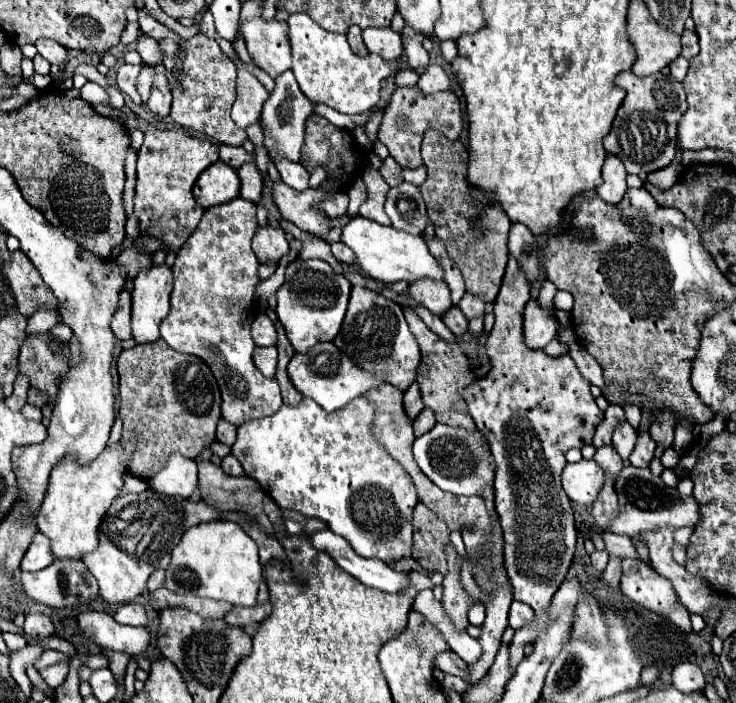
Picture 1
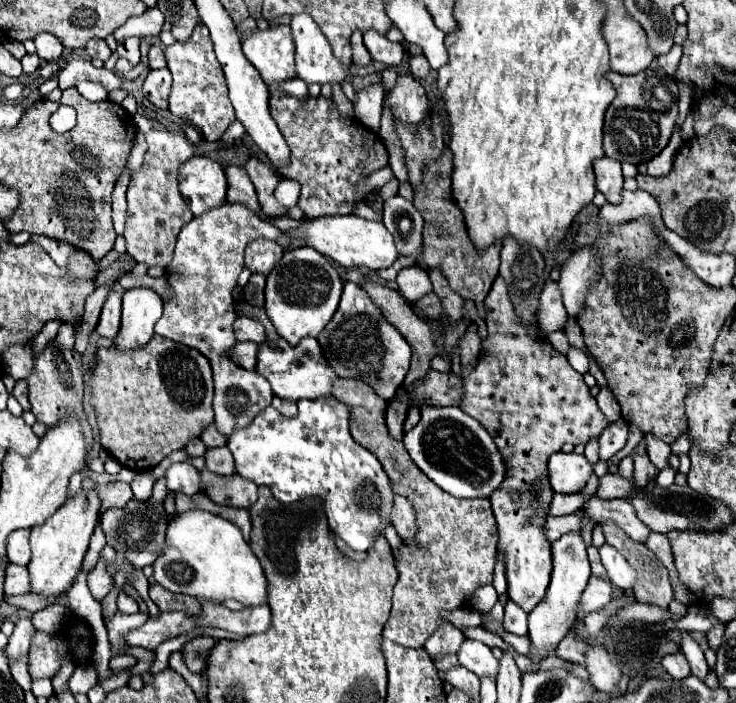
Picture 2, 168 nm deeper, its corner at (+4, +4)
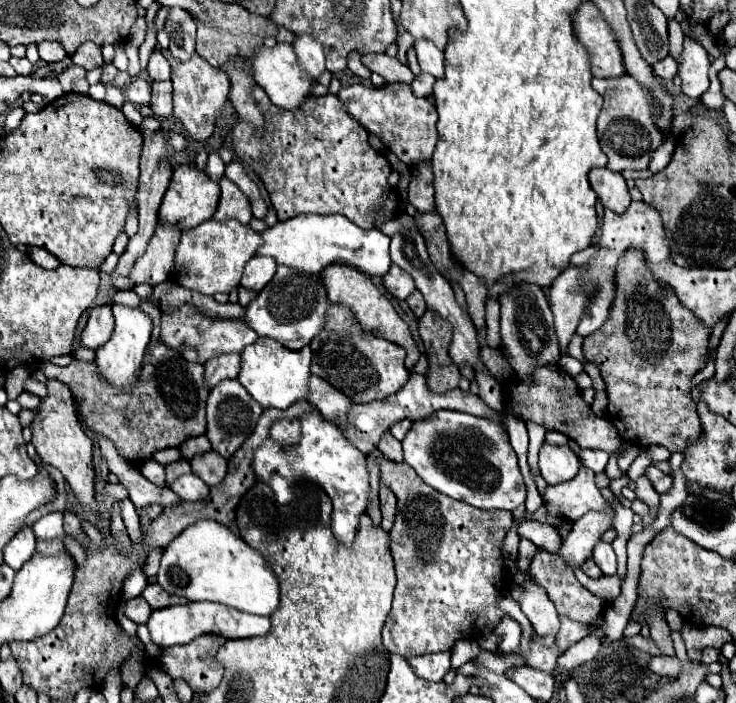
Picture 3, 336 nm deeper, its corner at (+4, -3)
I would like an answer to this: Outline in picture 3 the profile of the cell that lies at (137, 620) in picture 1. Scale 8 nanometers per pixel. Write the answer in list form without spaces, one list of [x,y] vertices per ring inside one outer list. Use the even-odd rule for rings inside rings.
[[[135,597],[135,599],[129,599],[129,601],[123,603],[123,611],[125,611],[125,615],[131,621],[135,621],[135,623],[147,623],[147,619],[149,619],[149,615],[151,615],[153,609],[149,607],[149,603],[143,597]]]

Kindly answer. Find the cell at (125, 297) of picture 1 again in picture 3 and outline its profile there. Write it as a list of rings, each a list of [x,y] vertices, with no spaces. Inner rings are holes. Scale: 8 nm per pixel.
[[[103,305],[103,307],[95,307],[89,315],[87,327],[81,333],[81,345],[89,347],[89,349],[97,349],[103,343],[107,343],[107,339],[113,333],[113,311],[111,305]]]

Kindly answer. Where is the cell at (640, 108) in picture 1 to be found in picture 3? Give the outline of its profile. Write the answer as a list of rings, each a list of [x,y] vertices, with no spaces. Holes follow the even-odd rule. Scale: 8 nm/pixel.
[[[623,75],[617,79],[593,79],[593,89],[599,91],[605,99],[605,105],[597,119],[597,133],[603,153],[609,157],[609,171],[625,171],[625,169],[647,169],[651,161],[651,153],[667,139],[665,129],[661,129],[655,121],[659,117],[659,103],[651,99],[651,93],[631,79],[631,75]]]

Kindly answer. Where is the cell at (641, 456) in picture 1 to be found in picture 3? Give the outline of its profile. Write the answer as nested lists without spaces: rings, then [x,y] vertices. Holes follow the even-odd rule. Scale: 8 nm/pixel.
[[[641,475],[637,481],[635,481],[635,495],[637,499],[641,499],[643,503],[647,503],[649,507],[657,507],[659,505],[659,493],[655,493],[655,489],[651,487],[651,483],[647,483],[647,477]]]

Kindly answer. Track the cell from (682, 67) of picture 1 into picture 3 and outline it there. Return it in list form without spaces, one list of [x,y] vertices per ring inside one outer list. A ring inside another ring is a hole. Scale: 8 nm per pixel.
[[[669,55],[669,57],[665,57],[663,61],[659,61],[659,63],[655,63],[653,65],[653,73],[657,75],[657,77],[661,77],[661,79],[667,79],[667,81],[671,81],[675,75],[677,75],[677,61]]]

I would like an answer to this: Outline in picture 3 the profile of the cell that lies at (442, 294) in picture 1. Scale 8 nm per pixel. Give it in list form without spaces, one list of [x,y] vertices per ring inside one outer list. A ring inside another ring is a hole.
[[[391,265],[391,269],[387,271],[387,275],[383,277],[383,283],[387,291],[397,299],[407,299],[407,295],[411,295],[417,289],[415,281],[395,265]]]

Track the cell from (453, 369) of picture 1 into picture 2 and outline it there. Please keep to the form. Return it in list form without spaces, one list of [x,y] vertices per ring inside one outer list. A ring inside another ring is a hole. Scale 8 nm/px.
[[[365,276],[363,282],[359,282],[359,286],[369,294],[369,298],[373,300],[373,304],[381,308],[385,320],[387,320],[391,326],[395,326],[395,328],[401,332],[401,336],[403,336],[403,338],[409,342],[409,346],[411,346],[411,368],[409,368],[409,372],[407,372],[407,376],[405,376],[405,384],[403,384],[405,388],[409,388],[415,380],[419,380],[419,378],[423,378],[423,376],[427,374],[429,362],[431,362],[431,358],[437,354],[435,344],[433,344],[433,338],[431,338],[431,328],[413,312],[411,304],[409,304],[407,300],[403,300],[403,296],[399,296],[397,290],[391,290],[391,288],[383,286],[383,284],[377,284],[377,282],[373,282],[369,276]]]

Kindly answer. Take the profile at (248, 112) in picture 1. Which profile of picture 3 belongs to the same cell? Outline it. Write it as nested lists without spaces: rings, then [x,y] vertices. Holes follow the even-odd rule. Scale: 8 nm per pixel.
[[[215,149],[213,153],[209,153],[209,161],[207,161],[207,175],[211,177],[211,179],[215,179],[215,181],[219,181],[221,177],[223,177],[223,171],[225,171],[225,163],[223,163],[223,159],[219,157],[219,151]]]

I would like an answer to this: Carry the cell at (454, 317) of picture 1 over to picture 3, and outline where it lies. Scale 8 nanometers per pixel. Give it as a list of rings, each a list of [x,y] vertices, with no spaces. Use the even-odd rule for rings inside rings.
[[[415,291],[415,293],[407,299],[407,303],[409,303],[409,309],[415,313],[417,319],[419,319],[419,317],[425,313],[425,309],[427,309],[427,305],[423,303],[423,295],[421,295],[419,291]]]

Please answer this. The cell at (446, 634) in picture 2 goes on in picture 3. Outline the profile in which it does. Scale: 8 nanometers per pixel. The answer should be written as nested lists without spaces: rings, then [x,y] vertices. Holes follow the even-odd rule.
[[[439,651],[423,657],[411,657],[409,659],[415,673],[427,681],[441,681],[449,669],[451,669],[451,651]]]

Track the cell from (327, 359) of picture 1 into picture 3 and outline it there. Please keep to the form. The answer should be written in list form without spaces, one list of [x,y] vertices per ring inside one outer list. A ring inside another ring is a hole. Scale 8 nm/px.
[[[259,337],[253,345],[245,347],[241,353],[241,373],[239,381],[243,387],[257,399],[263,407],[287,409],[297,401],[307,399],[307,379],[311,377],[311,349],[303,347],[301,351],[291,351],[279,341],[269,337]]]

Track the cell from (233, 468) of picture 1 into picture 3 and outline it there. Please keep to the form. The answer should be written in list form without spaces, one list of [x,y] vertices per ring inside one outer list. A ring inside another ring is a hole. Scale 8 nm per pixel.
[[[215,451],[195,455],[189,463],[193,467],[193,473],[197,477],[201,477],[209,487],[213,487],[215,483],[221,483],[225,477],[225,471],[227,471],[227,459],[223,459]]]

